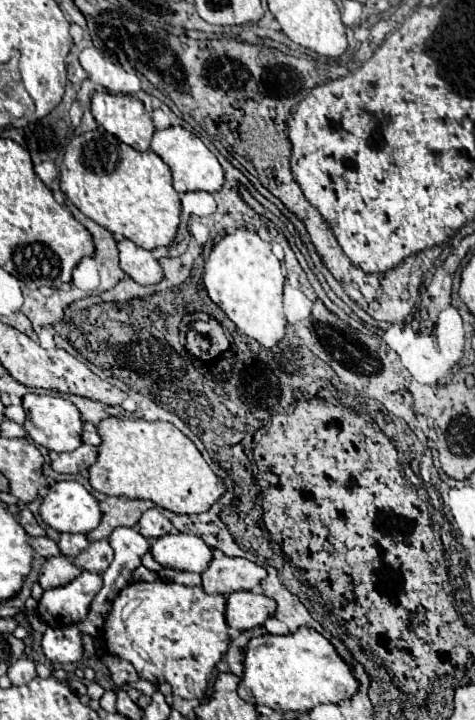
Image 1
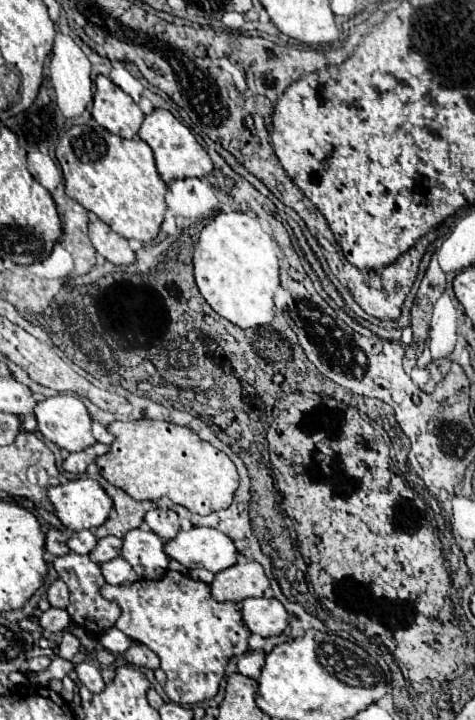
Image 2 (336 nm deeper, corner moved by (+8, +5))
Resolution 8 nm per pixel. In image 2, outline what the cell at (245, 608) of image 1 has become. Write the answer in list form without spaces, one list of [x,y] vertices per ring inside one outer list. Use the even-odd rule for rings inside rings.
[[[250,597],[242,601],[242,621],[252,633],[272,637],[280,635],[288,627],[288,613],[274,597]]]

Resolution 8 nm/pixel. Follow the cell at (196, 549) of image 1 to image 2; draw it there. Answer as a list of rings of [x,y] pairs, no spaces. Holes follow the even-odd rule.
[[[206,527],[180,531],[174,539],[164,543],[164,551],[170,559],[176,559],[188,569],[204,567],[218,573],[236,563],[234,543],[224,533]]]

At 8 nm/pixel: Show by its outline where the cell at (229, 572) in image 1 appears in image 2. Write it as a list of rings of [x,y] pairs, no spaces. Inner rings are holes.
[[[256,561],[236,563],[220,573],[216,573],[210,589],[216,601],[240,603],[246,597],[262,597],[268,587],[268,577]]]

